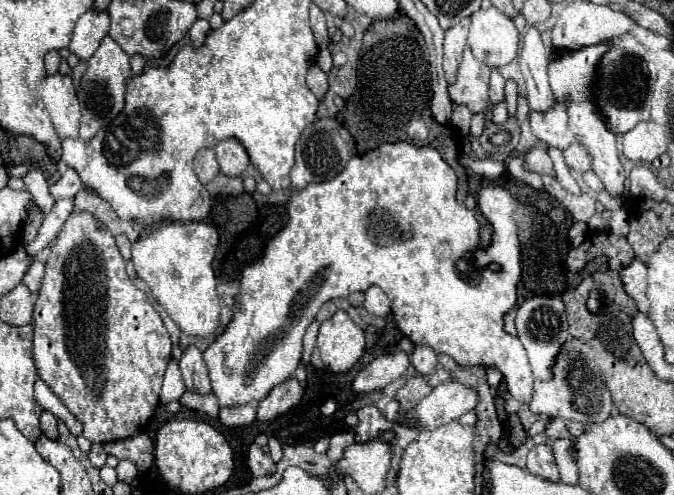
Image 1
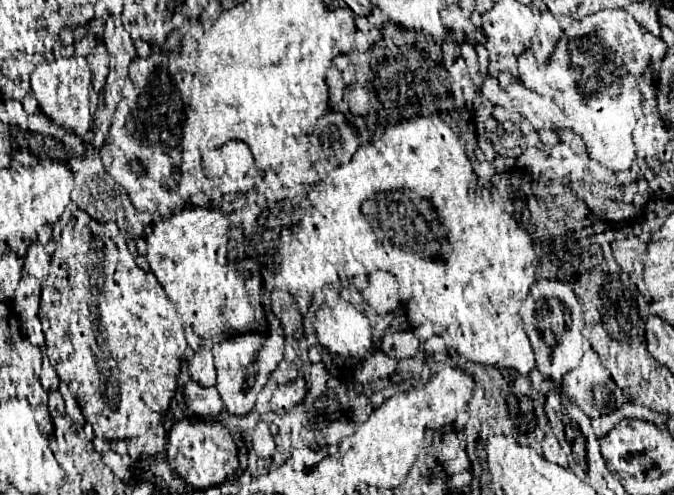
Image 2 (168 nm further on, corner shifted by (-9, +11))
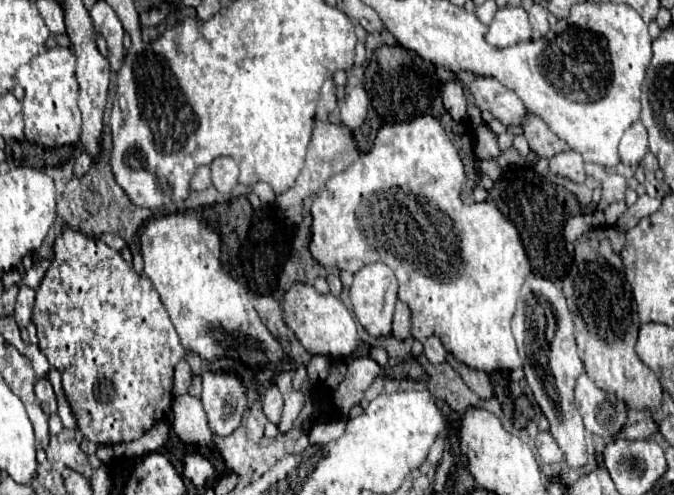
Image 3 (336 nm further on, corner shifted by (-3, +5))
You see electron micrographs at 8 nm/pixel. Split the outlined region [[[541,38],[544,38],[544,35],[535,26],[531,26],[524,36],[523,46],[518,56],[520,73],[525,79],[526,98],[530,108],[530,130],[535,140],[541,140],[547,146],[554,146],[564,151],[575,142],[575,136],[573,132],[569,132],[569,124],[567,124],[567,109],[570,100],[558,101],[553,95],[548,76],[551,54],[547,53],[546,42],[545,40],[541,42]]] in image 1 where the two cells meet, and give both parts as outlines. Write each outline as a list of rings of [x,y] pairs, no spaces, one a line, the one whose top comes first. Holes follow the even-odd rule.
[[[531,26],[523,39],[518,63],[520,73],[525,79],[526,98],[530,111],[546,114],[557,103],[549,83],[549,64],[551,54],[547,53],[544,35]]]
[[[570,100],[557,101],[551,111],[546,114],[530,111],[530,130],[535,140],[554,146],[561,151],[569,148],[575,142],[573,132],[569,132],[567,124],[567,109]]]

